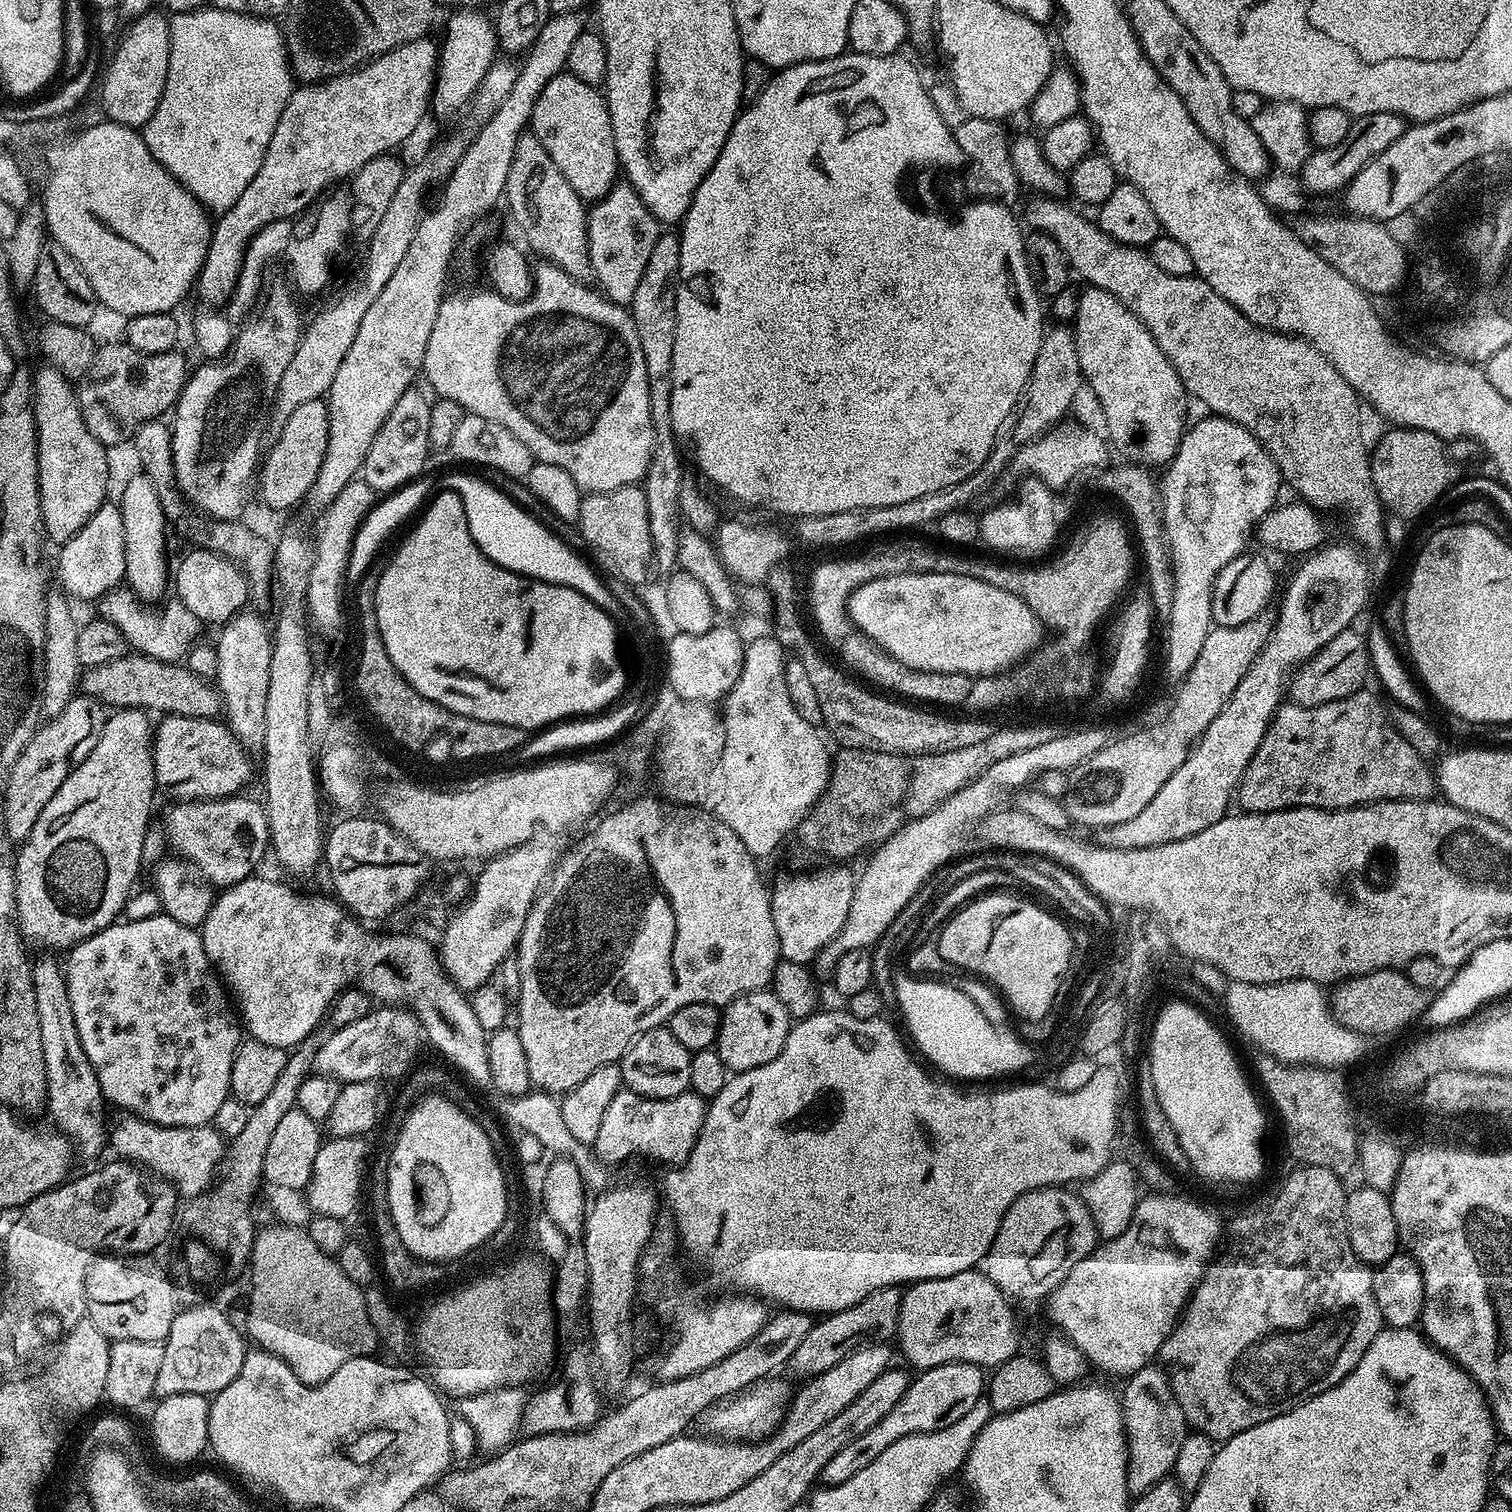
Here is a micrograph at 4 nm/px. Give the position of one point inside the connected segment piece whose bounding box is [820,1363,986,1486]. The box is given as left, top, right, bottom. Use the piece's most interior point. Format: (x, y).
(940, 1392)

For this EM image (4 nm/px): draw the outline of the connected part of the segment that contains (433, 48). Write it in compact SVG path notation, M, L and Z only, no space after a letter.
M428 36L418 38L414 42L406 42L402 46L398 46L392 52L387 52L381 56L377 56L375 60L369 60L367 64L353 68L351 72L344 72L340 76L332 76L328 80L321 80L318 84L301 83L299 86L293 87L292 96L286 102L286 106L282 110L282 118L278 118L278 126L274 126L274 138L270 138L270 146L266 146L266 158L262 158L262 166L258 166L258 174L254 174L254 178L250 182L250 186L246 186L246 190L242 190L238 202L234 202L234 206L230 206L226 211L219 213L215 217L212 225L212 237L208 243L206 250L206 258L200 267L200 273L196 275L194 290L196 294L200 294L208 306L224 306L229 303L231 297L235 294L236 283L242 274L242 266L244 265L244 255L248 249L248 244L256 237L258 230L262 230L266 226L270 226L270 222L278 222L279 220L292 220L296 218L299 212L304 212L316 199L319 198L320 192L324 192L331 186L335 180L347 181L355 176L357 170L362 166L366 166L366 162L370 162L375 156L382 156L391 153L393 150L399 149L405 140L410 138L410 134L414 133L416 127L422 124L424 116L429 115L430 105L432 102L432 90L436 87L436 65L438 63L438 44L437 41Z

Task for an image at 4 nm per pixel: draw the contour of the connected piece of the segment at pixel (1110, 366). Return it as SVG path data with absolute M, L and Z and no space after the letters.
M1091 286L1085 289L1080 292L1074 321L1076 349L1083 379L1093 388L1101 403L1107 439L1115 451L1117 448L1122 455L1129 456L1140 464L1167 465L1176 457L1180 440L1186 431L1184 419L1188 416L1190 397L1182 378L1178 378L1168 356L1162 354L1158 342L1154 342L1146 326L1142 326L1139 318L1126 306L1122 306L1122 302L1114 298L1114 294Z

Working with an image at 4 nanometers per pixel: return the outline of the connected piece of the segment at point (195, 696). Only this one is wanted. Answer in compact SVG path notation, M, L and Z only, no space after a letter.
M129 654L122 658L114 658L114 662L106 662L102 666L87 669L80 677L79 691L86 696L92 696L109 709L143 708L149 713L160 712L164 716L185 716L186 718L206 718L211 720L219 717L222 712L222 697L220 689L212 680L204 680L198 674L191 672L183 663L162 662L149 656Z

